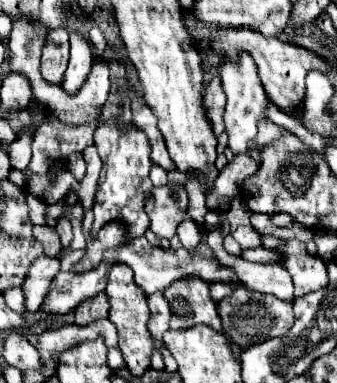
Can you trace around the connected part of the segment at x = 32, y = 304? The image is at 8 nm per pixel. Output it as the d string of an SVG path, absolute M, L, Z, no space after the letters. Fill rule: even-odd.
M38 256L32 264L32 268L28 270L28 276L22 284L24 290L24 306L26 312L36 312L44 300L44 296L50 290L50 284L54 280L54 276L60 270L60 262L58 258L48 258L48 256Z

